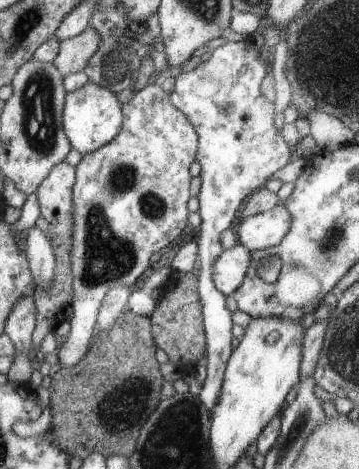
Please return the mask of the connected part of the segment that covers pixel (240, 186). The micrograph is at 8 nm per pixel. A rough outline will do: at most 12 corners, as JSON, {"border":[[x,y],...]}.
{"border":[[250,36],[178,74],[168,101],[196,132],[196,295],[212,411],[233,350],[214,287],[244,197],[293,158],[258,89]]}

